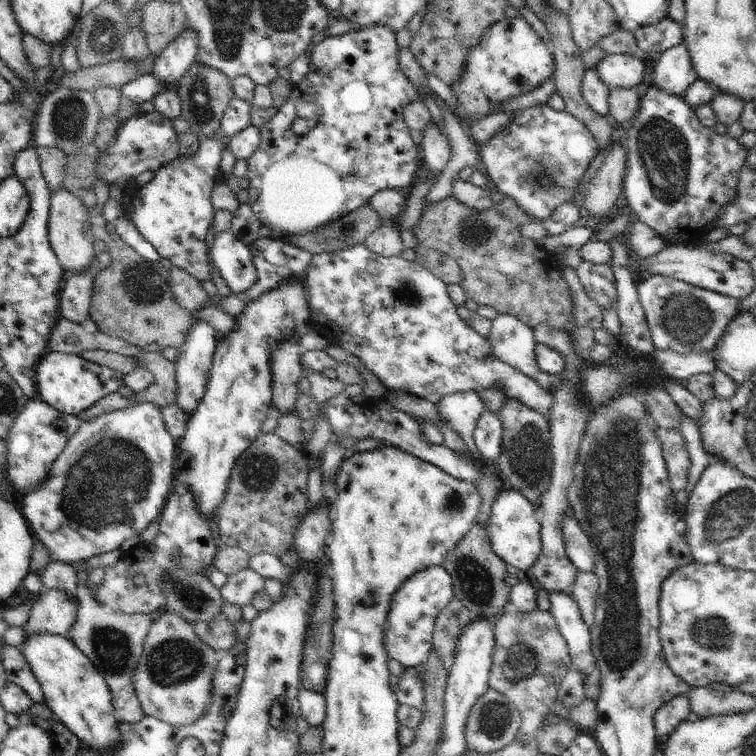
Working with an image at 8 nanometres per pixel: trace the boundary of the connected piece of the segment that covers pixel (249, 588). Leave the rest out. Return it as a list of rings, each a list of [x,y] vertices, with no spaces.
[[[249,566],[227,578],[221,588],[225,602],[239,607],[250,604],[254,595],[265,588],[266,579]]]

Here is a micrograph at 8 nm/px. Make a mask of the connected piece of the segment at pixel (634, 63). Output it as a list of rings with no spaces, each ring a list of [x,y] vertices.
[[[609,53],[596,68],[610,88],[642,88],[646,66],[638,54]]]

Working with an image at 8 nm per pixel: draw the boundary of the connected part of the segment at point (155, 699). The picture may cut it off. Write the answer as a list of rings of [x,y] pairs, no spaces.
[[[165,611],[152,623],[133,672],[133,687],[143,713],[175,727],[194,724],[209,711],[213,676],[225,653],[206,644],[186,619]]]

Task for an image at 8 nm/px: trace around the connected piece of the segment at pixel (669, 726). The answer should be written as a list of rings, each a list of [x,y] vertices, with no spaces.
[[[680,695],[663,704],[655,714],[655,731],[657,736],[670,736],[681,722],[691,713],[690,699]]]

